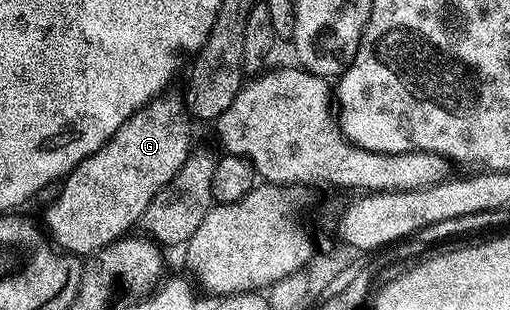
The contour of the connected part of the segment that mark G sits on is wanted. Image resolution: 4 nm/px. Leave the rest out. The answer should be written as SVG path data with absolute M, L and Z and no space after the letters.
M160 95L148 101L143 108L138 109L115 134L105 142L93 155L89 155L66 177L62 178L64 191L57 199L46 206L47 221L51 224L50 236L60 250L72 255L90 255L98 249L103 249L124 235L143 220L145 207L153 203L157 191L161 191L181 171L185 159L193 152L191 145L191 123L184 98Z

